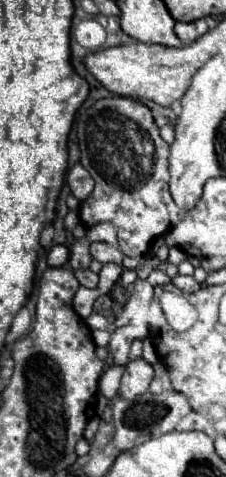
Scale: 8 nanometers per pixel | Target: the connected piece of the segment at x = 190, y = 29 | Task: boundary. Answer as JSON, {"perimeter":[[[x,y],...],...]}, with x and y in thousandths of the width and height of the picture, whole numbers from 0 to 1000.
{"perimeter":[[[898,38],[854,42],[854,46],[783,46],[783,50],[774,50],[774,71],[783,71],[819,92],[863,88],[863,84],[889,80],[916,63],[925,63],[925,55],[916,55],[916,46],[907,46]]]}

